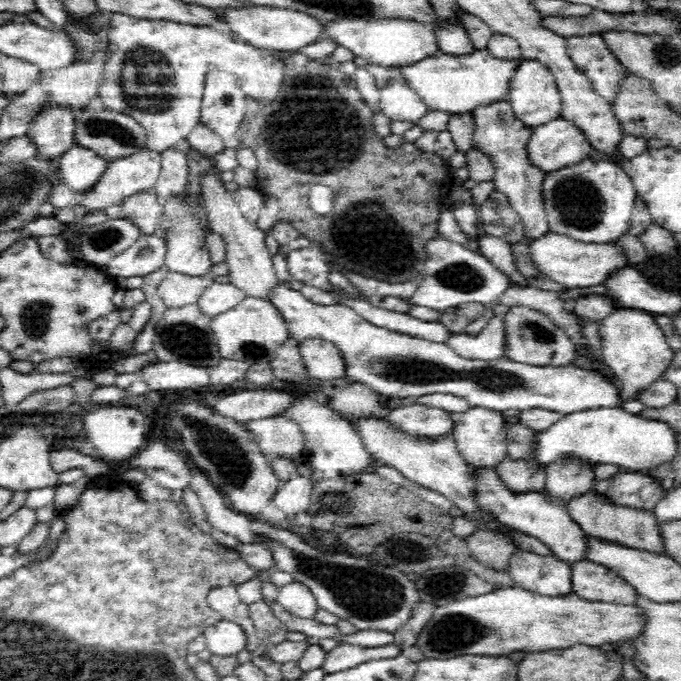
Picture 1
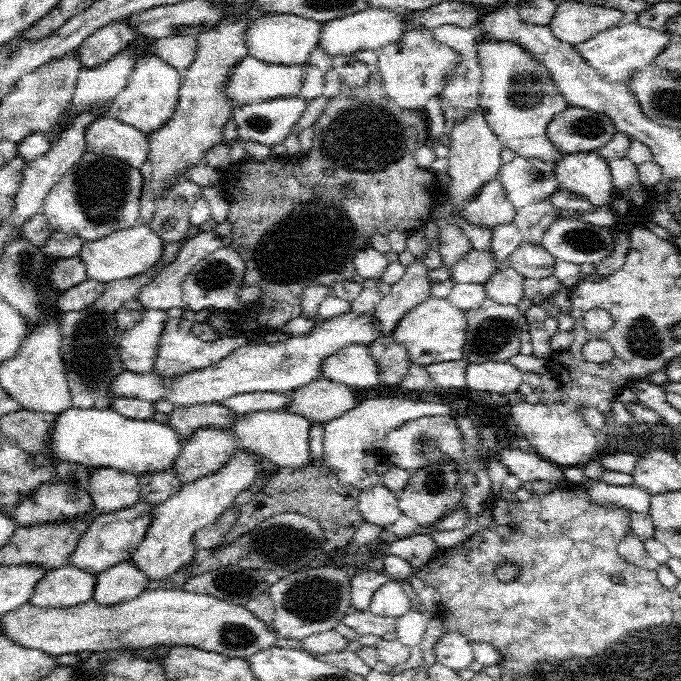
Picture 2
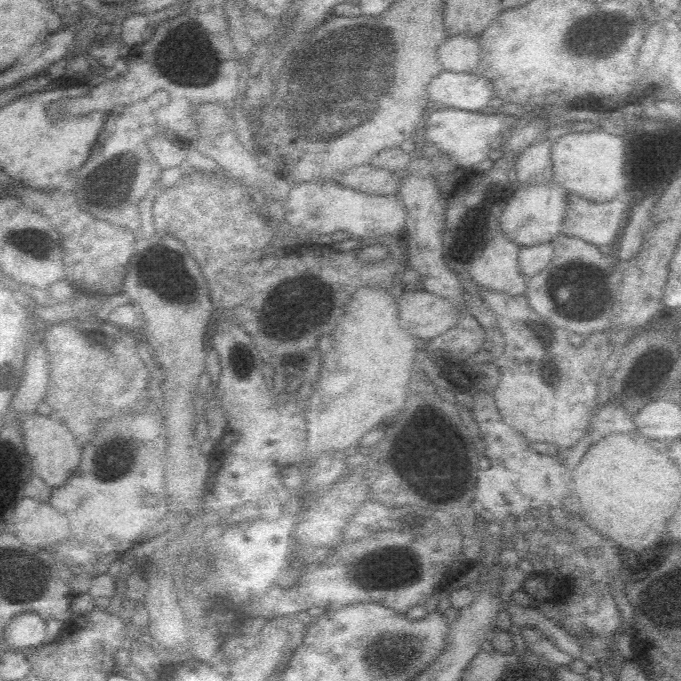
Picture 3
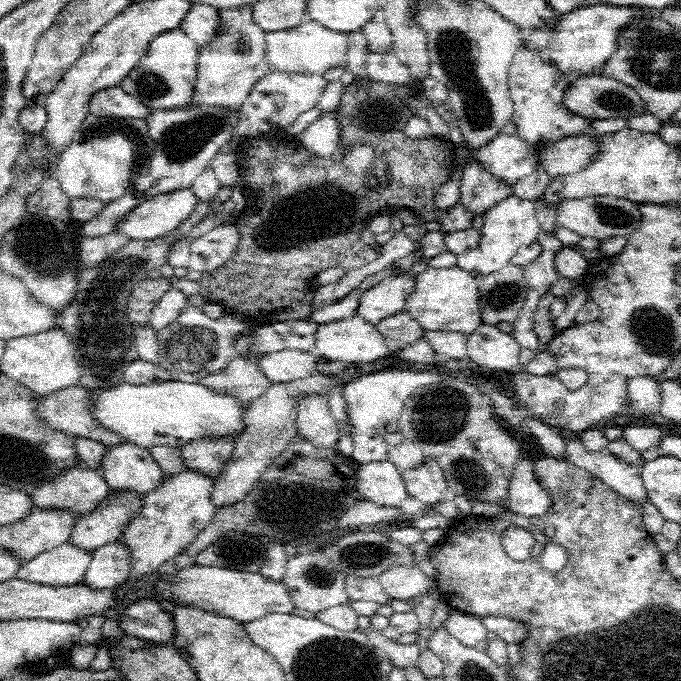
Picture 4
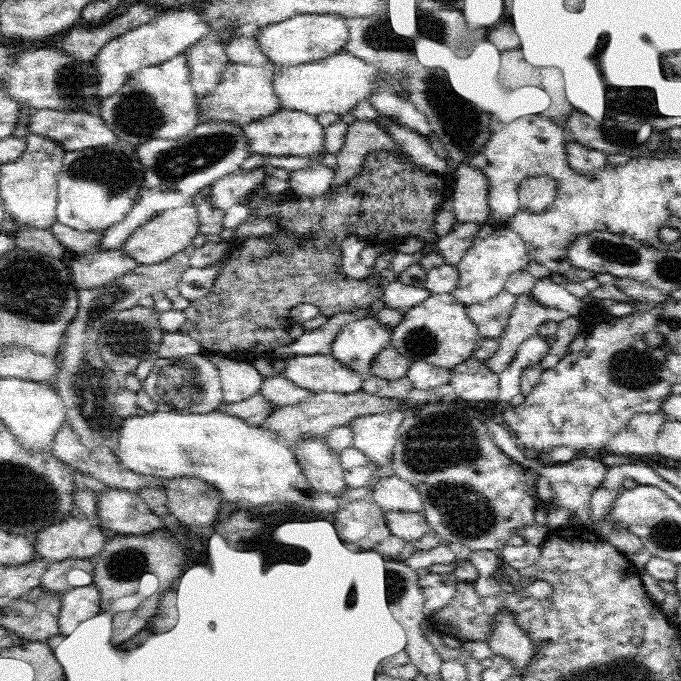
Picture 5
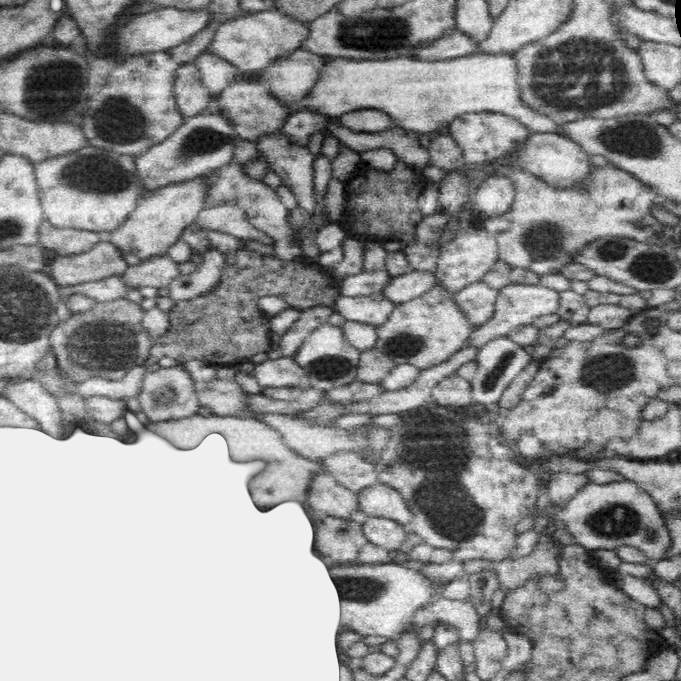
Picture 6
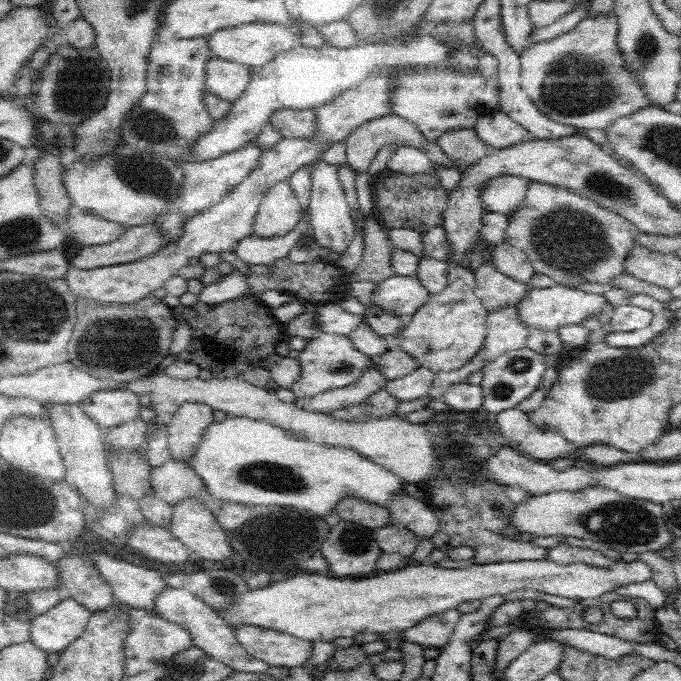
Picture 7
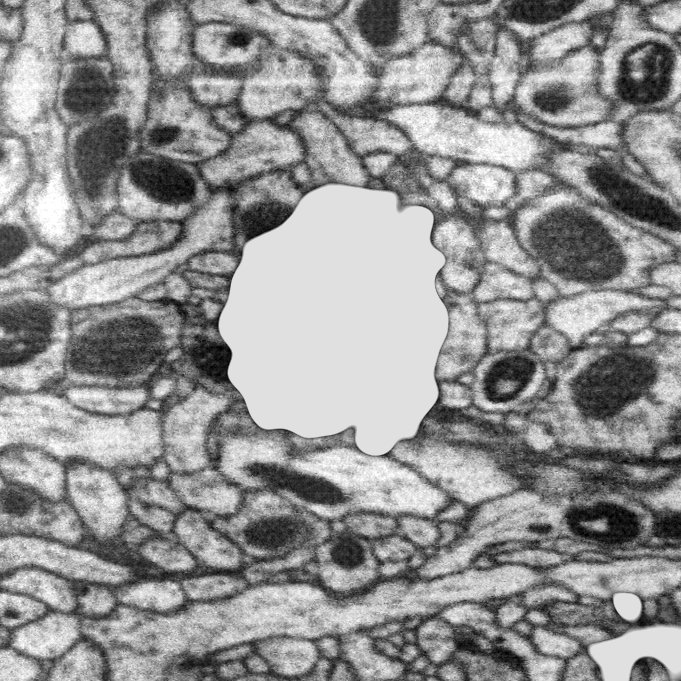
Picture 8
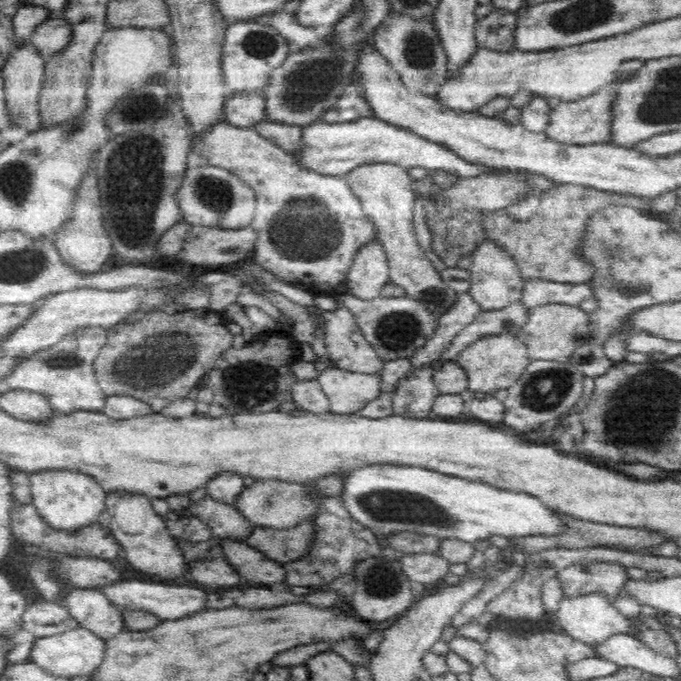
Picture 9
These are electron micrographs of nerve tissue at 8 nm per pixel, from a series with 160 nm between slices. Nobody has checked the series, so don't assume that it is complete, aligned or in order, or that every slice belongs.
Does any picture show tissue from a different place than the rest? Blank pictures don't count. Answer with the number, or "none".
3

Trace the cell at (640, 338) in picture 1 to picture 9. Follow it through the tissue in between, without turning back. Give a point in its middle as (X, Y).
(65, 498)

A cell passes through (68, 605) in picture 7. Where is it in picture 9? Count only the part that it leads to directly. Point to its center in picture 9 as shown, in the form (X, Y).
(81, 652)

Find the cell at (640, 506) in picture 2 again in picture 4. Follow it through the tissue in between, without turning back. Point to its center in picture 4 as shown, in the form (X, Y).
(626, 480)

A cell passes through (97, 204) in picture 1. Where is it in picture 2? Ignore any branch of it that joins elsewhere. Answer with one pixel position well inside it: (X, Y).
(527, 181)

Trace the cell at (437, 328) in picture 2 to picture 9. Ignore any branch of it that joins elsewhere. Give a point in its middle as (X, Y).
(494, 362)

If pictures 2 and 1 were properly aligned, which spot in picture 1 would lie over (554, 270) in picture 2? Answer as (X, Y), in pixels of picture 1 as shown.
(126, 270)

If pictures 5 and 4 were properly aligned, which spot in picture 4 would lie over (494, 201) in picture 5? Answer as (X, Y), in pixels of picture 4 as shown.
(506, 170)

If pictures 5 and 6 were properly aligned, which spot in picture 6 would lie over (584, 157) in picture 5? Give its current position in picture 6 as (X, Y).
(563, 155)

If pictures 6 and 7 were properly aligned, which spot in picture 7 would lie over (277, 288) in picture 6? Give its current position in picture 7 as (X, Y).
(297, 286)

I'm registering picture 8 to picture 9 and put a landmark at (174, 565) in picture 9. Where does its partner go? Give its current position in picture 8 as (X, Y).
(138, 556)

